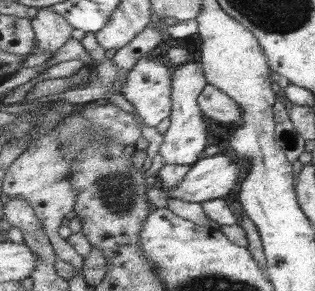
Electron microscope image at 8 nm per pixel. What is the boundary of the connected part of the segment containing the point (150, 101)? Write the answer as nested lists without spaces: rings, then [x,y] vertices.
[[[143,57],[127,75],[127,84],[123,88],[123,96],[135,108],[135,113],[144,126],[159,126],[172,113],[172,67],[168,63],[155,62]]]

